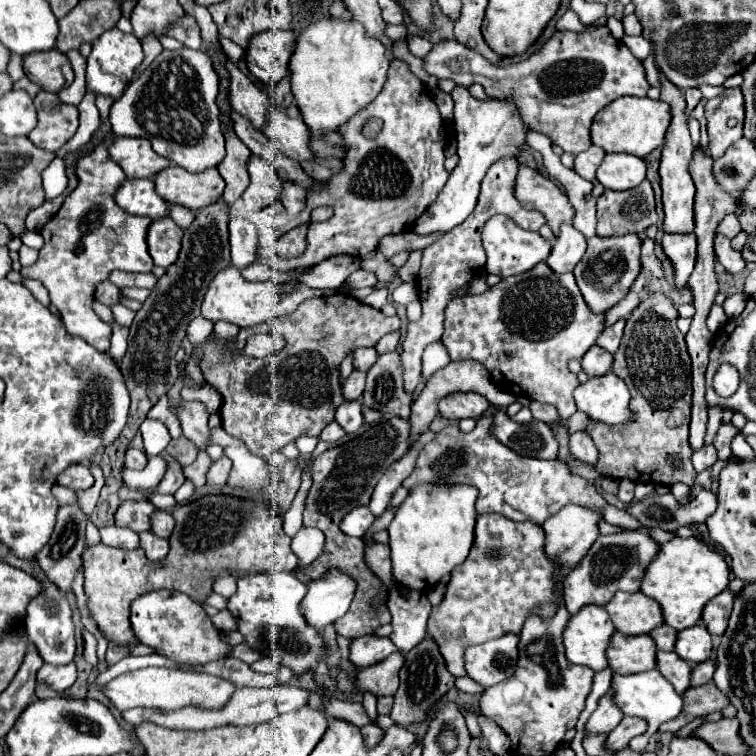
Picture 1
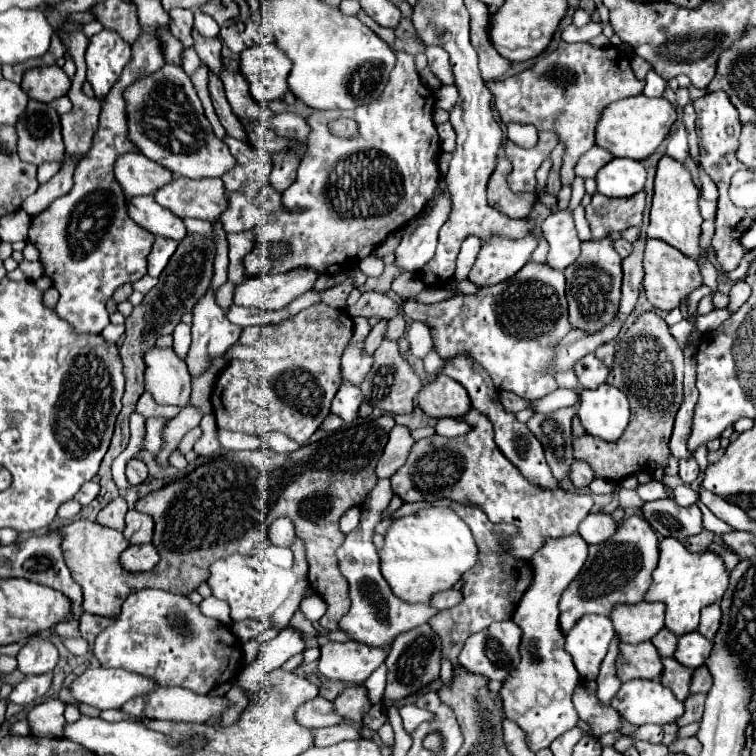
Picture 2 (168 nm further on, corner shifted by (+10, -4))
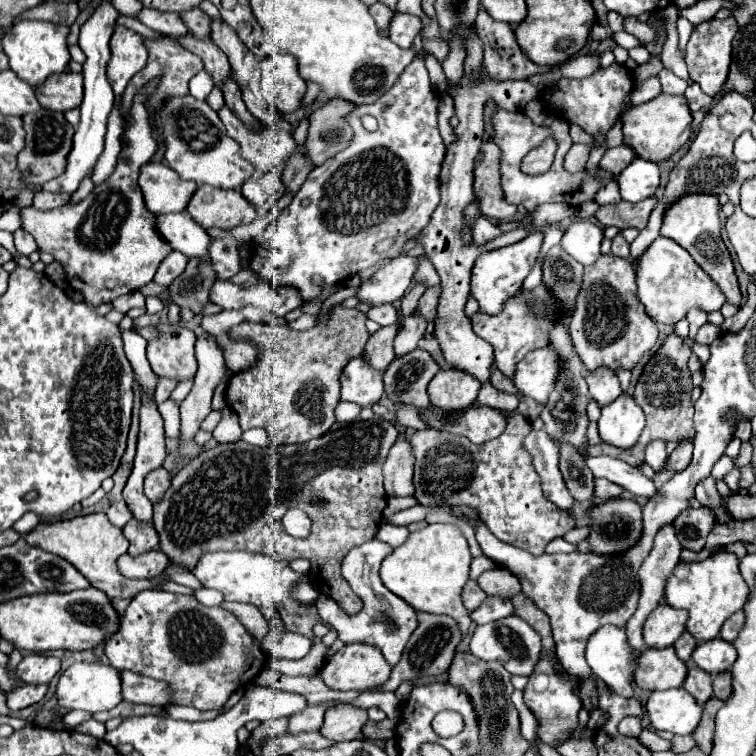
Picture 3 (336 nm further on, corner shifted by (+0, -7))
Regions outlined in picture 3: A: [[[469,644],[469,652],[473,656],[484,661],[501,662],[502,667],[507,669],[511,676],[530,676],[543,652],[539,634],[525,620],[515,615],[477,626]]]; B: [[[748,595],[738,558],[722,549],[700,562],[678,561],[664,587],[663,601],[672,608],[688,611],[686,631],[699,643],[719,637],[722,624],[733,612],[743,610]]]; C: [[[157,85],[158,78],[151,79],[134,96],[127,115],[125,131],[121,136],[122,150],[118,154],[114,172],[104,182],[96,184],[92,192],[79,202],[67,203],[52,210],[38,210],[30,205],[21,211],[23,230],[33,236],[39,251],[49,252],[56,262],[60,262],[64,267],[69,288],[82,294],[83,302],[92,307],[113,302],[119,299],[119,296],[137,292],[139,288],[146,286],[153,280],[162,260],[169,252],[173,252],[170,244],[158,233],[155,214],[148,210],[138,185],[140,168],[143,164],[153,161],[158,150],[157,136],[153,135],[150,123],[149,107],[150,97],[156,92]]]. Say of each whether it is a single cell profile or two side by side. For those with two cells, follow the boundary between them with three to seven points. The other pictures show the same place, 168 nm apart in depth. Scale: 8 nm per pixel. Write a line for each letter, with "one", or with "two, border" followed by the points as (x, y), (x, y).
A: one
B: one
C: one

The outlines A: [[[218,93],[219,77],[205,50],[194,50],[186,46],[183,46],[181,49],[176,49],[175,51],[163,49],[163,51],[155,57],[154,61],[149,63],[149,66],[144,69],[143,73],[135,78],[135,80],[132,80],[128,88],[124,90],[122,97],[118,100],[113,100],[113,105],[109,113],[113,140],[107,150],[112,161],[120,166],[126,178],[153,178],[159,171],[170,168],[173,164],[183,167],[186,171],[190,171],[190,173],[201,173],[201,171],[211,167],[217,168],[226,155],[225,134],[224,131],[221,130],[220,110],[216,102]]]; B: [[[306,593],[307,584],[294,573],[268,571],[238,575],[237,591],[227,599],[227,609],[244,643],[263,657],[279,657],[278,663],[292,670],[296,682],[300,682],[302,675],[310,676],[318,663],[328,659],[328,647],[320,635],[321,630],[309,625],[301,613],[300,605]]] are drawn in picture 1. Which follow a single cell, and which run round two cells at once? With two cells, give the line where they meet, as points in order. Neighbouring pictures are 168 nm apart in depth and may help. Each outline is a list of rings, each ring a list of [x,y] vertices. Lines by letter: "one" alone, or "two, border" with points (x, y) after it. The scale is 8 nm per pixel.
A: two, border (113, 136), (144, 136), (156, 152), (173, 163)
B: one

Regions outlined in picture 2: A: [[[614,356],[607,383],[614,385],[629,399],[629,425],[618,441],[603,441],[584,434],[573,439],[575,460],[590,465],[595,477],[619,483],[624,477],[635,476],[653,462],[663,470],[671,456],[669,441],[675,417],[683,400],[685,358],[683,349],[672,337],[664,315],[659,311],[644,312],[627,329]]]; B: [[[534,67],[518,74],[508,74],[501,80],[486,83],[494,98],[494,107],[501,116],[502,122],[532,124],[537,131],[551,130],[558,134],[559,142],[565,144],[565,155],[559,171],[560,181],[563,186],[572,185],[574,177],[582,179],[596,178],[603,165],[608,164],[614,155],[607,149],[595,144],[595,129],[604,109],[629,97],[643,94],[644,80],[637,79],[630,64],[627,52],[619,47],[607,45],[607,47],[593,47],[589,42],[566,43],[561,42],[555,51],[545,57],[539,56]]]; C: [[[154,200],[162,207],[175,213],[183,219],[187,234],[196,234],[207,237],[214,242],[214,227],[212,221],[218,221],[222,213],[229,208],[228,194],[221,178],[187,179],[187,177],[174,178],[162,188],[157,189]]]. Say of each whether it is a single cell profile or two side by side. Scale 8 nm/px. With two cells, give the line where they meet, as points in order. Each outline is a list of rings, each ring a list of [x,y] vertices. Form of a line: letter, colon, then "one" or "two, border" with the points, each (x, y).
A: one
B: two, border (594, 143), (578, 159), (574, 167), (574, 172), (577, 175)
C: two, border (183, 220), (186, 217), (195, 217), (210, 222)

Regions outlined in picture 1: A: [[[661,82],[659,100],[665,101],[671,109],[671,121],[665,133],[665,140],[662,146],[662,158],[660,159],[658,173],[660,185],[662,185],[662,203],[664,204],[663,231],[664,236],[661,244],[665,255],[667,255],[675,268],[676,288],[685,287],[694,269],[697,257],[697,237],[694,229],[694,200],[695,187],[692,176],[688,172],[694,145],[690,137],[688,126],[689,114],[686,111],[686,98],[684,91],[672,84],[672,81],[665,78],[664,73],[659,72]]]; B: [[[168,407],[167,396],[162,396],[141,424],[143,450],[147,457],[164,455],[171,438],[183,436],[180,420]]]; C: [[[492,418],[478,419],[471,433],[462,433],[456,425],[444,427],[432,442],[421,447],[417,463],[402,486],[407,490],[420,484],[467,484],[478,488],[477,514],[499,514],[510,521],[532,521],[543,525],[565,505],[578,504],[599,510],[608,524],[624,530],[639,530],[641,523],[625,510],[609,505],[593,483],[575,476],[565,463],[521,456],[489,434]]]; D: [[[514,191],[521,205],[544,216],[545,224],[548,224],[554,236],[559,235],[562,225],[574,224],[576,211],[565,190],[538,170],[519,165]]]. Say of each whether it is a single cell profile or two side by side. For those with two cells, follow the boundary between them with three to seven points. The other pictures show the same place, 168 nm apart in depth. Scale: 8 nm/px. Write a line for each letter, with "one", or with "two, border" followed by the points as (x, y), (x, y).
A: two, border (692, 232), (678, 233), (664, 234)
B: two, border (147, 418), (159, 420), (167, 428), (171, 437)
C: one
D: one

